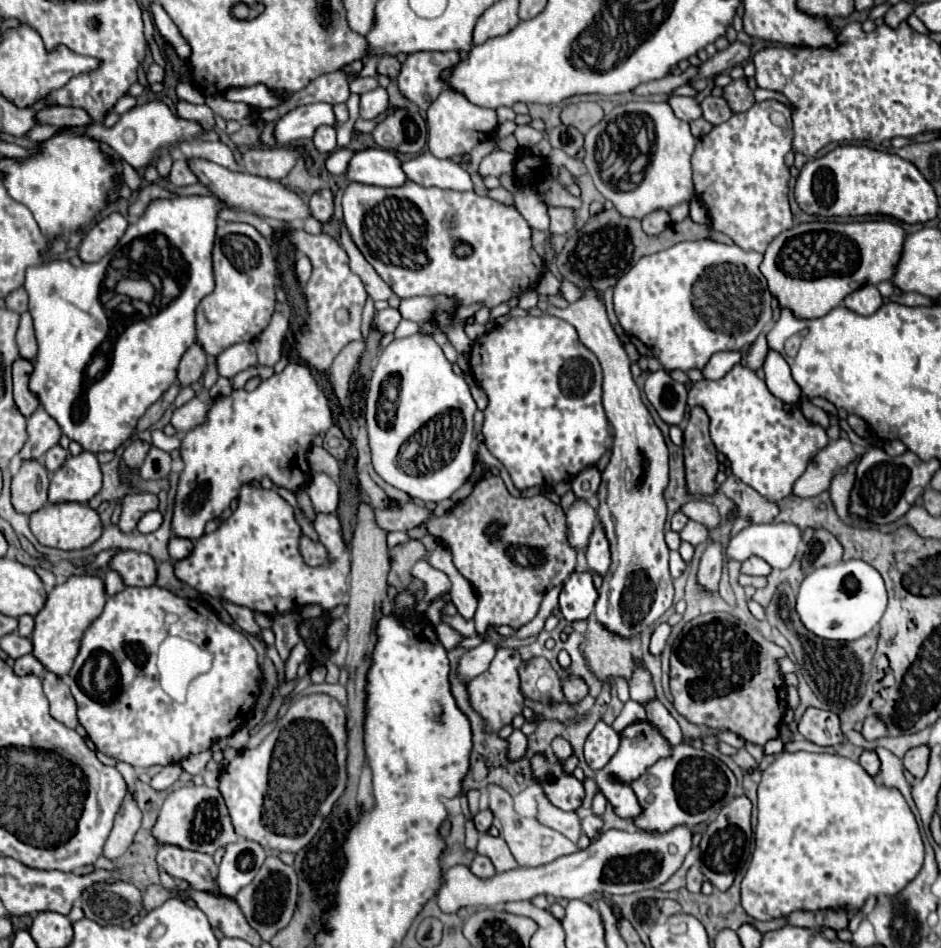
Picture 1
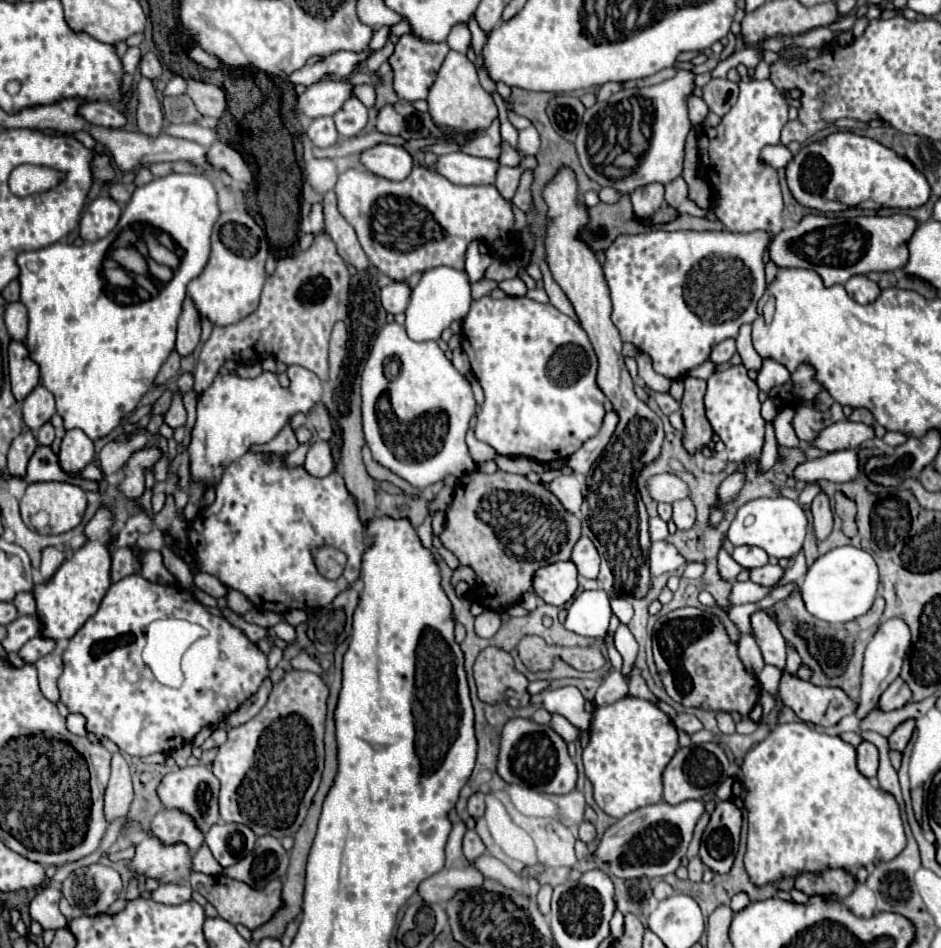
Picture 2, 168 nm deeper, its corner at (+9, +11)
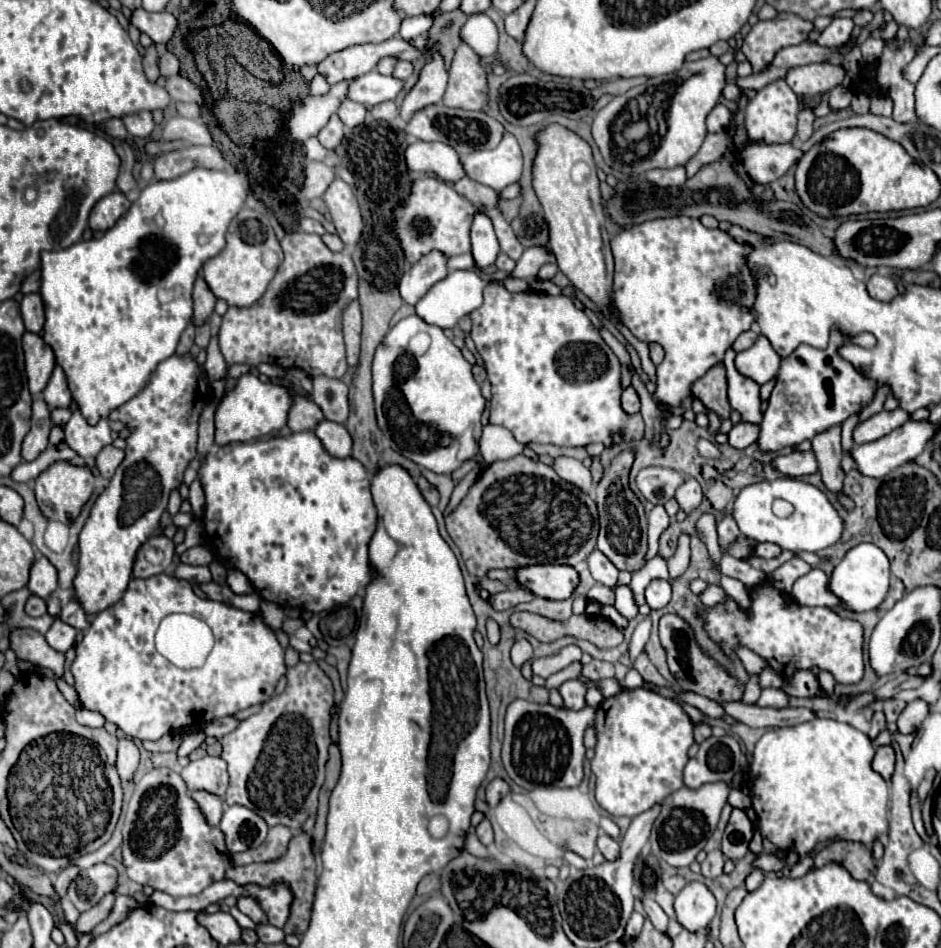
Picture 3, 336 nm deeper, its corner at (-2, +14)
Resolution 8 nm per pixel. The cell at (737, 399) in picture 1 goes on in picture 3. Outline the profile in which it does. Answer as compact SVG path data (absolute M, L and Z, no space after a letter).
M729 348L724 356L723 364L729 380L729 402L731 408L739 410L745 422L759 424L761 422L761 400L759 400L759 386L749 378L743 378L734 366L735 350Z

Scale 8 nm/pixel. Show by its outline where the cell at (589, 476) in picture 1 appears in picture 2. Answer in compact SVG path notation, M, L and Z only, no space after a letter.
M612 411L606 413L600 433L598 433L596 437L588 439L576 453L572 453L572 457L568 457L566 463L568 463L568 467L572 467L574 473L578 473L578 475L588 475L588 471L590 471L590 467L594 465L596 457L598 457L598 455L604 451L604 447L608 445L610 435L614 433L616 421L618 421L616 413L612 413Z

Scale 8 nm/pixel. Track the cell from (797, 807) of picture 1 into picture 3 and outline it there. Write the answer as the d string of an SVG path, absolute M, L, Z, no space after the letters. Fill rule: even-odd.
M815 718L797 726L767 730L755 744L749 773L752 782L751 802L763 834L763 852L775 854L779 849L781 853L786 853L794 849L802 858L829 838L851 838L853 842L873 844L873 840L887 832L889 786L881 774L871 768L873 756L875 748L869 736L837 720ZM772 832L779 832L779 839L770 839L771 834L776 834Z

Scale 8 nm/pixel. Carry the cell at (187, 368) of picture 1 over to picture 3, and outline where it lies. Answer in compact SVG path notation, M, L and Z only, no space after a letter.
M199 276L195 280L195 288L193 288L193 322L195 324L203 324L209 314L215 308L215 294L211 292L211 288L207 286L207 282L203 280L203 276Z

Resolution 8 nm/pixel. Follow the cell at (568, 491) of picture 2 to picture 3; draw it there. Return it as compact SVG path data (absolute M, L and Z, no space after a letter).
M559 456L553 458L553 470L567 482L579 486L581 490L591 490L591 472L587 466L583 466L583 462L575 460L575 458L567 458L567 456Z

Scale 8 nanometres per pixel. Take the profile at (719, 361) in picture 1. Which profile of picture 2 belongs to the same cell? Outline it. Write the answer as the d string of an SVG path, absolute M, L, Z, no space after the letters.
M726 339L726 341L718 343L718 345L712 349L712 353L710 353L710 361L716 363L716 365L720 365L720 363L728 363L730 357L734 355L734 351L736 351L734 339Z

